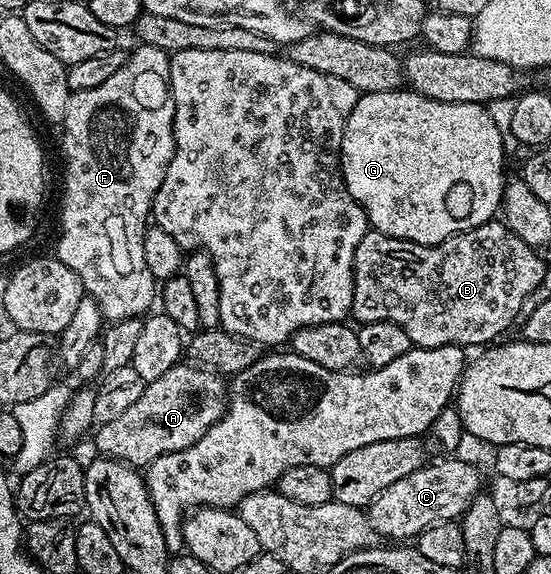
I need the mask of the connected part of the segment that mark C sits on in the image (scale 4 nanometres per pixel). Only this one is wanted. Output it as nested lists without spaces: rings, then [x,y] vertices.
[[[445,457],[442,463],[426,462],[415,473],[407,473],[395,485],[387,485],[383,493],[374,497],[367,508],[371,525],[378,536],[389,541],[409,541],[419,536],[428,527],[437,523],[460,520],[471,501],[482,490],[481,475],[469,463],[457,457]]]

